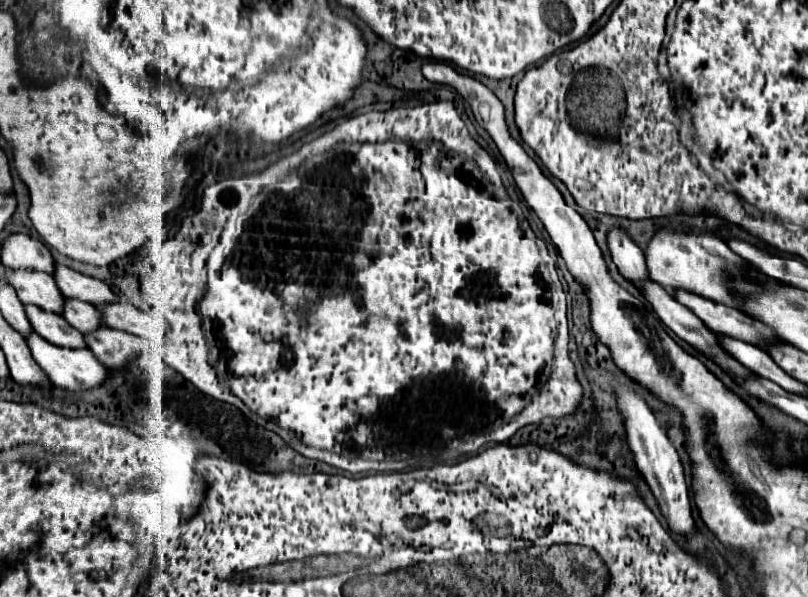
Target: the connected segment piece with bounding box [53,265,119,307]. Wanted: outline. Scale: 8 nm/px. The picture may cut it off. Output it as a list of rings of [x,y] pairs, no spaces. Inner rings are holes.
[[[57,265],[57,273],[53,277],[55,277],[59,289],[63,291],[63,295],[69,299],[79,299],[79,301],[91,303],[95,307],[119,301],[117,295],[103,281],[81,275],[65,265]]]

